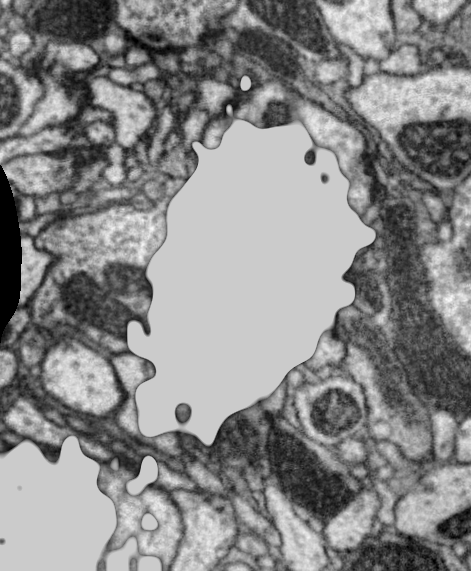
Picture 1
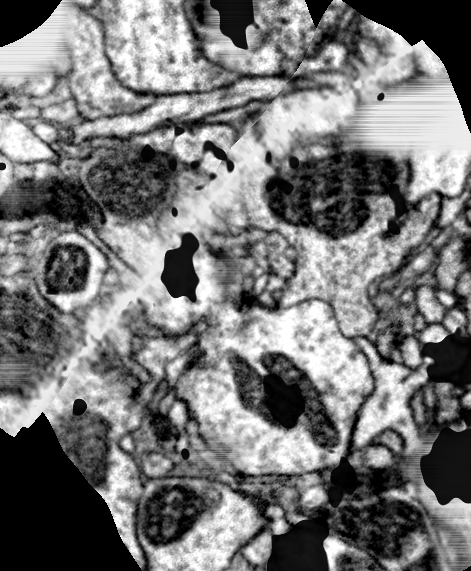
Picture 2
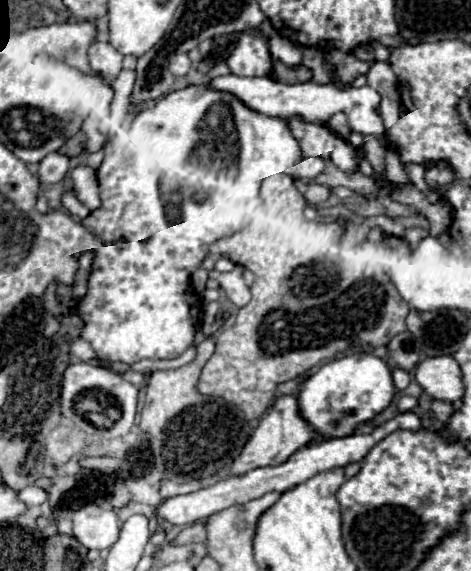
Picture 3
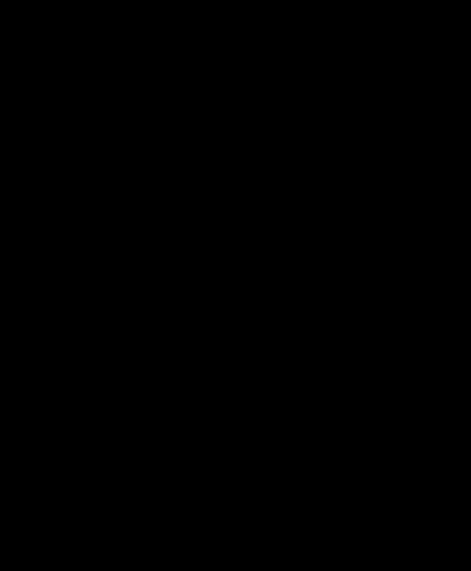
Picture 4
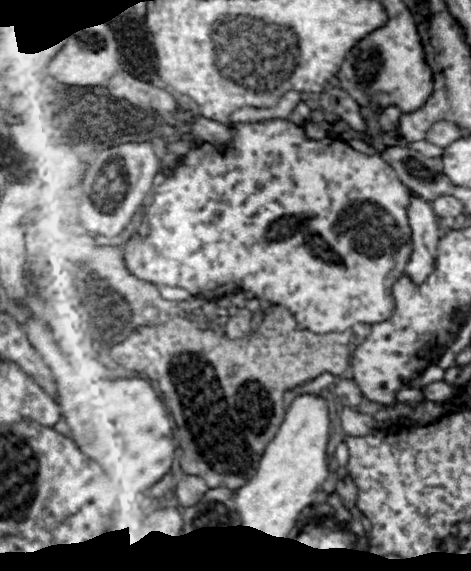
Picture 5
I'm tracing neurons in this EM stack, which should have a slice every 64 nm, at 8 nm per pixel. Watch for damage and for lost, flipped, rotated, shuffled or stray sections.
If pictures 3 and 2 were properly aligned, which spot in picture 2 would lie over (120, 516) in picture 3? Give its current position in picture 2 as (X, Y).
(19, 165)

